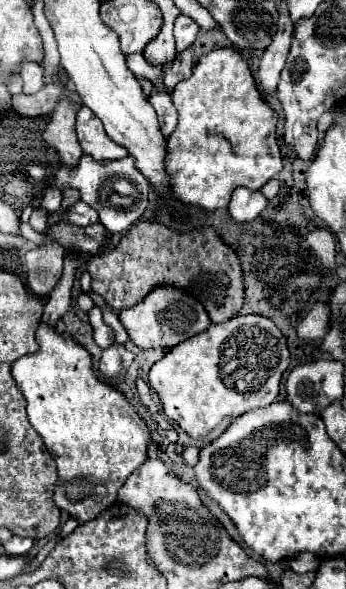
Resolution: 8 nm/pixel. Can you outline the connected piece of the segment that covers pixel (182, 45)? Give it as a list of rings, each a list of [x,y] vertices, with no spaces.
[[[177,16],[175,20],[175,42],[177,42],[177,52],[183,52],[187,50],[195,40],[197,40],[197,34],[199,34],[199,26],[193,18],[189,16]]]

